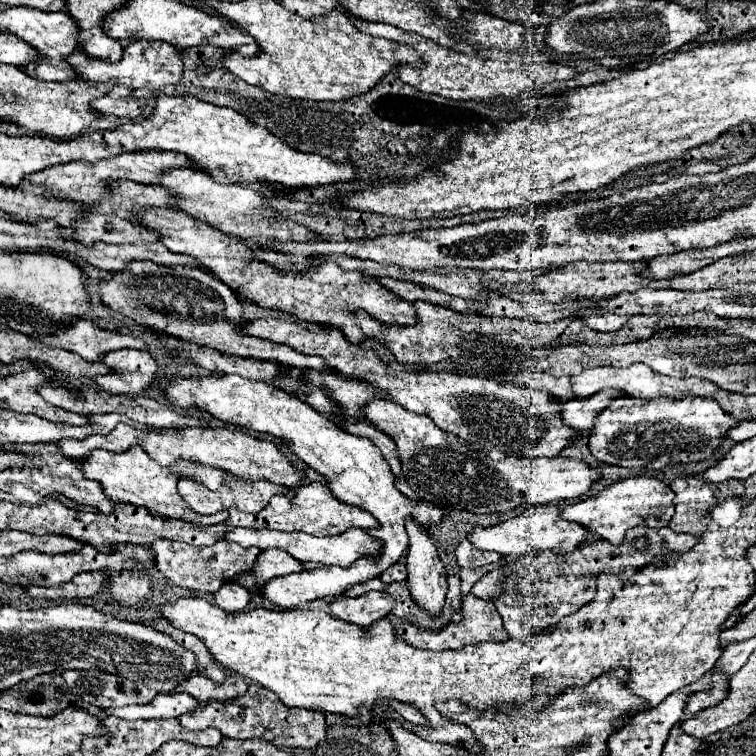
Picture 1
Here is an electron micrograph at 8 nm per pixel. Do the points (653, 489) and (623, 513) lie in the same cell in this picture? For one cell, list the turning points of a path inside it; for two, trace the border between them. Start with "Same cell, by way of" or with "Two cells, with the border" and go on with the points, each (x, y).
Same cell, by way of (619, 511)

